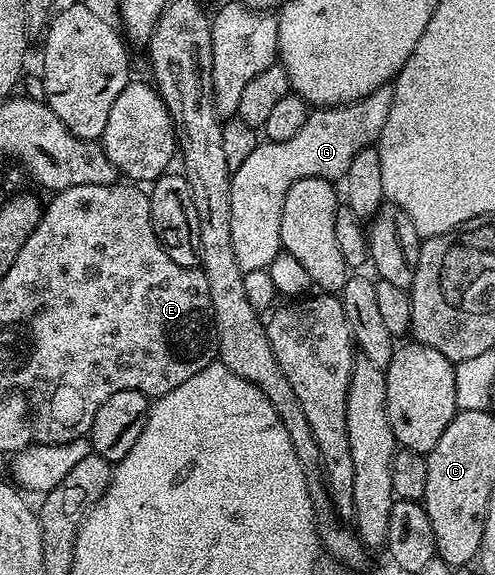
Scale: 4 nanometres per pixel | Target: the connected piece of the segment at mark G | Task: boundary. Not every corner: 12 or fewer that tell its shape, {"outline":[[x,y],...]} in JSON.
{"outline":[[387,84],[311,109],[288,140],[259,141],[230,179],[242,271],[283,251],[284,196],[345,178],[392,112]]}

